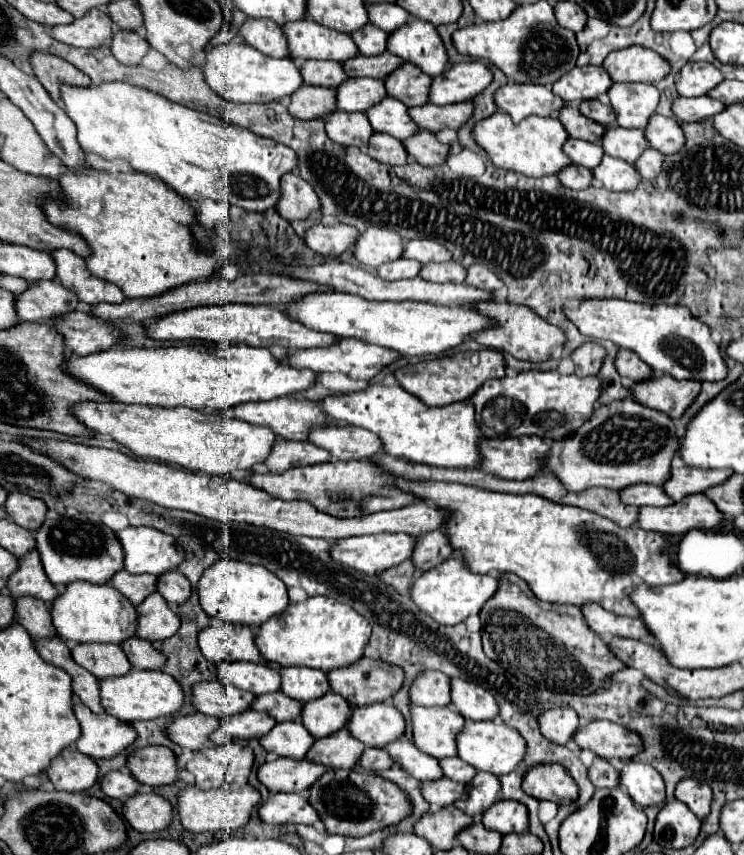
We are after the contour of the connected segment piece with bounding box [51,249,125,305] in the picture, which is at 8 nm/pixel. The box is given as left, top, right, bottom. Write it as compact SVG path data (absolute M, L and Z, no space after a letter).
M55 249L51 251L51 257L55 261L55 277L59 279L59 283L71 291L77 293L77 297L89 305L95 305L95 303L123 303L125 295L123 291L105 281L105 279L99 279L95 275L91 275L85 267L85 261L83 257L75 255L73 251L67 251L67 249Z

